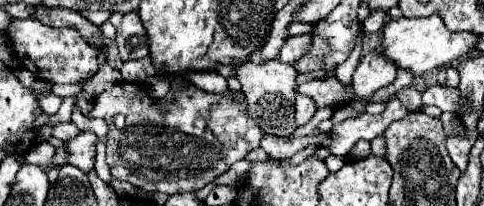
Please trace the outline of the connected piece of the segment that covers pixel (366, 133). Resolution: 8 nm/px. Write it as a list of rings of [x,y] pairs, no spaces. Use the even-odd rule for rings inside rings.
[[[394,97],[392,101],[388,101],[386,105],[386,111],[380,113],[380,115],[370,115],[370,113],[364,113],[356,119],[346,119],[344,123],[340,125],[334,125],[332,127],[332,133],[334,133],[334,143],[328,145],[330,153],[332,155],[346,155],[348,149],[360,141],[360,139],[366,139],[366,141],[372,141],[374,137],[382,135],[386,131],[386,127],[396,121],[396,119],[404,119],[410,111]]]

